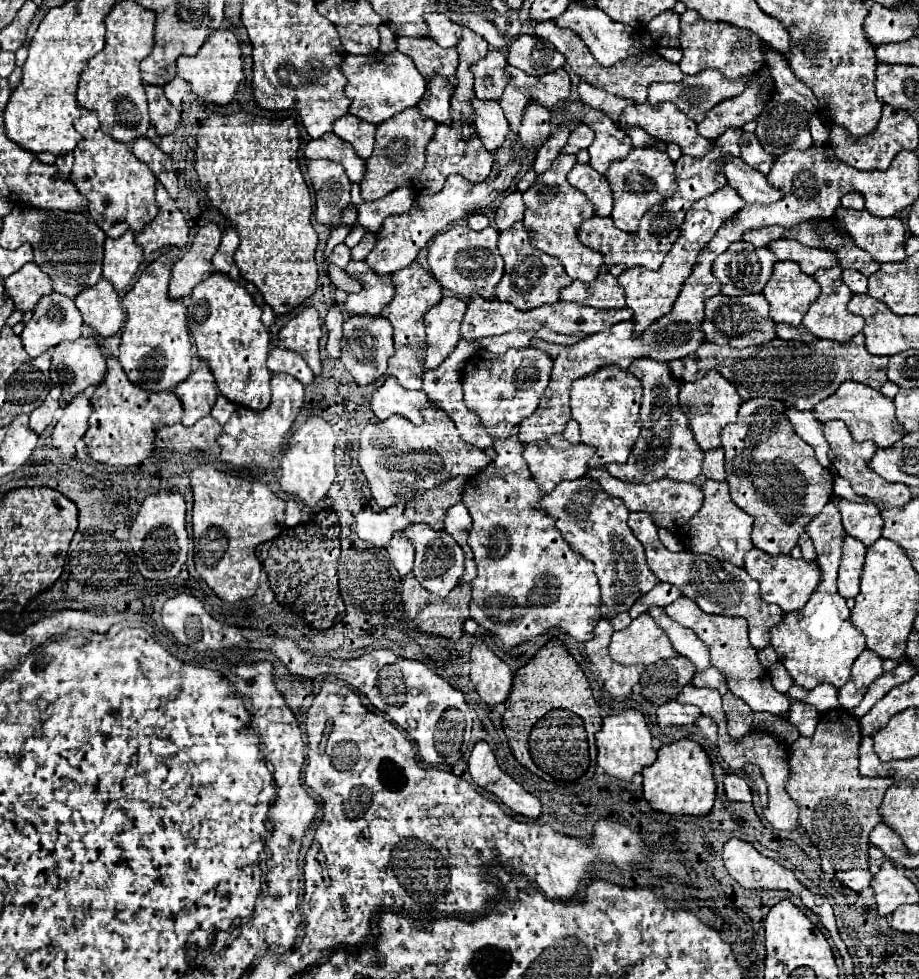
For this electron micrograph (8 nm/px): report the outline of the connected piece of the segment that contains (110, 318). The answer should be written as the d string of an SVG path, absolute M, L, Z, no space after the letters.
M100 279L94 287L82 291L74 303L82 313L84 325L90 327L94 335L112 337L120 333L124 325L124 307L110 281Z

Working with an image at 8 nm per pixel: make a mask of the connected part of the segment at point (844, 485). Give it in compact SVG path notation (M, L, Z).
M836 477L836 479L834 479L834 493L840 495L840 497L846 497L846 499L850 499L850 501L864 501L864 503L866 503L866 499L858 497L858 495L852 491L852 487L848 485L848 481L844 481L842 477Z

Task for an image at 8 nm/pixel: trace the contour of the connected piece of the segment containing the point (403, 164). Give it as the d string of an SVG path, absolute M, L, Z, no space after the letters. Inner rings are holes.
M412 107L376 127L376 145L372 157L366 161L366 173L360 189L364 201L370 203L398 187L414 187L418 183L418 177L424 169L424 151L430 137L434 135L436 125L436 121L424 117L416 107Z

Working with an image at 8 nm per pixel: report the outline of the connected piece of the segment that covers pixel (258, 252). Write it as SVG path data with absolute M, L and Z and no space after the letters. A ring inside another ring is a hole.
M236 113L230 117L210 115L200 125L196 141L196 173L200 187L240 237L240 247L234 255L240 275L258 287L266 305L270 305L276 315L292 313L294 307L312 297L318 287L318 267L314 261L318 235L310 223L310 193L296 161L300 147L296 123L292 119L260 119L250 113Z

